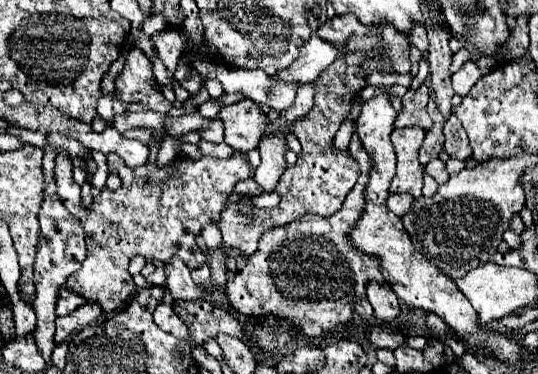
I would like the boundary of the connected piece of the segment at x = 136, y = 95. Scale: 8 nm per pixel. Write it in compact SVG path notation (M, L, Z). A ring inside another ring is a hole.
M139 48L129 50L125 68L121 70L115 86L117 98L121 102L141 102L145 108L155 112L171 110L171 102L163 96L163 92L155 90L153 64Z

